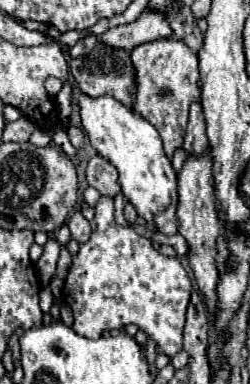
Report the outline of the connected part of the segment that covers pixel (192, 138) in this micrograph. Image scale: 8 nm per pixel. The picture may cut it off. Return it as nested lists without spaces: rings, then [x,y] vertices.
[[[191,102],[189,124],[187,124],[183,148],[187,150],[187,154],[201,154],[201,150],[205,150],[205,146],[209,146],[209,140],[205,134],[203,108],[201,108],[201,102]]]

